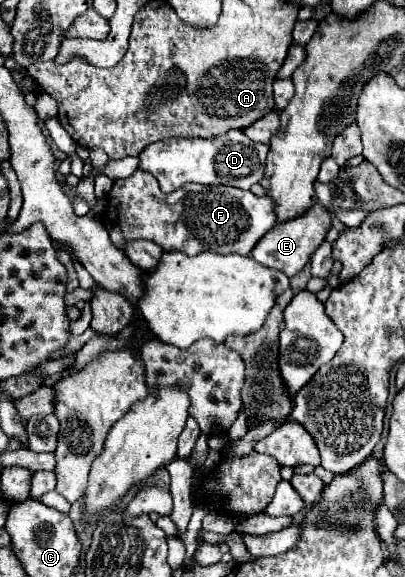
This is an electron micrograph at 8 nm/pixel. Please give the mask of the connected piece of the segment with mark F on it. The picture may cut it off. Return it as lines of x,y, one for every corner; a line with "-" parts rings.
136,170
124,180
114,180
108,194
106,226
114,246
124,248
126,240
158,240
164,250
180,250
188,256
200,252
240,254
248,256
256,242
276,224
274,204
266,196
256,196
250,190
232,186
184,184
170,194
160,192
156,178

